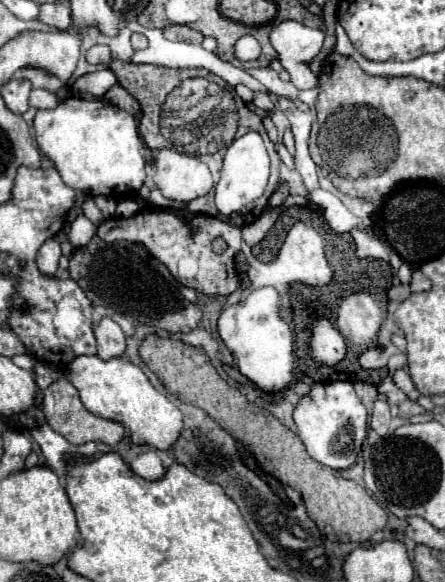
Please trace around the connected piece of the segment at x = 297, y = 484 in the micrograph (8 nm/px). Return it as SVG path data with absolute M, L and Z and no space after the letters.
M148 334L138 352L142 362L158 376L158 380L172 396L202 408L214 422L218 422L224 430L228 430L234 438L252 450L264 472L276 476L284 486L298 490L304 498L308 516L316 522L322 534L332 540L338 536L342 542L346 542L346 538L352 542L366 542L376 530L386 526L388 516L384 508L366 492L364 486L354 480L340 478L332 468L312 460L294 432L290 432L270 412L248 402L248 398L238 388L232 388L226 380L220 378L204 350L184 344L182 340Z

